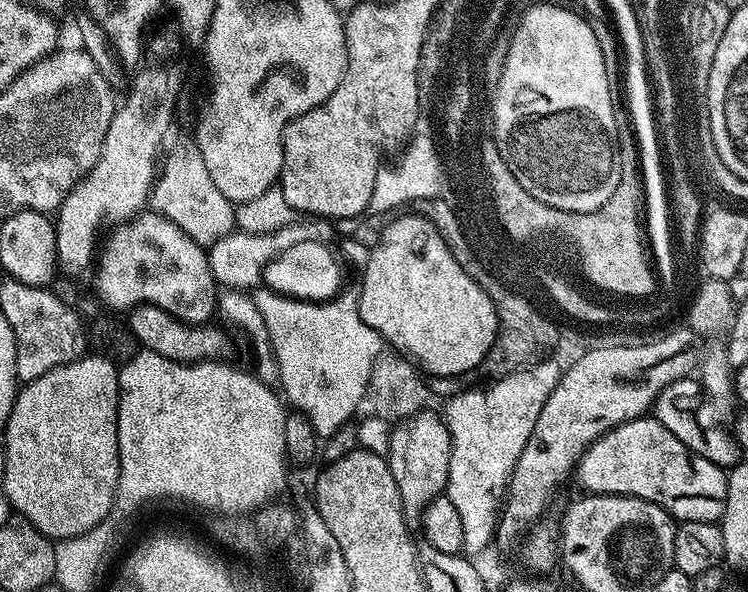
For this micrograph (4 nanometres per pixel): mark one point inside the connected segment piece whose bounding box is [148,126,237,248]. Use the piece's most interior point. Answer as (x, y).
(183, 193)

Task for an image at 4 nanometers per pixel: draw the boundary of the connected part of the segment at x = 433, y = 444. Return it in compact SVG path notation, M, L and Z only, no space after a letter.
M424 410L407 422L401 423L392 435L386 459L398 482L398 494L409 513L419 513L448 486L452 439L448 426L439 415L431 416Z

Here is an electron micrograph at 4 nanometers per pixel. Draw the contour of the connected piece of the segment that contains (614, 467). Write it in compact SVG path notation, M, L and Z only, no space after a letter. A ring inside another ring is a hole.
M654 418L627 420L584 449L574 469L583 491L605 496L637 496L665 508L673 521L716 522L727 498L725 469L690 451Z

